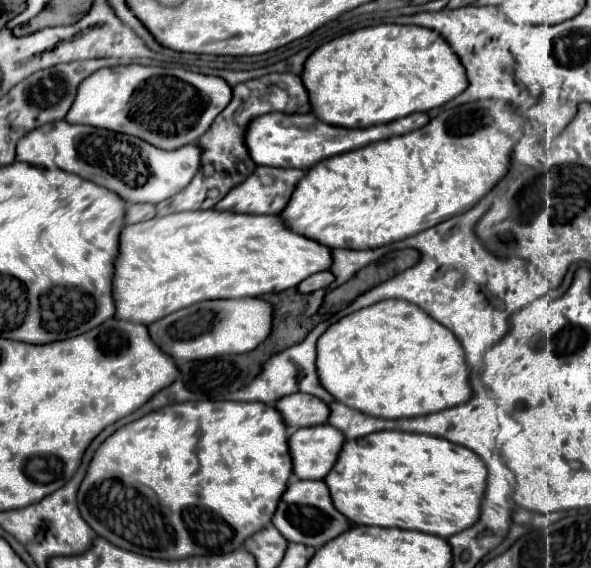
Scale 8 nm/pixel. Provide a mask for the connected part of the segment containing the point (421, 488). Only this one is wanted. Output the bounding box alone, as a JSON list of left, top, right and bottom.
[325,431,487,539]

